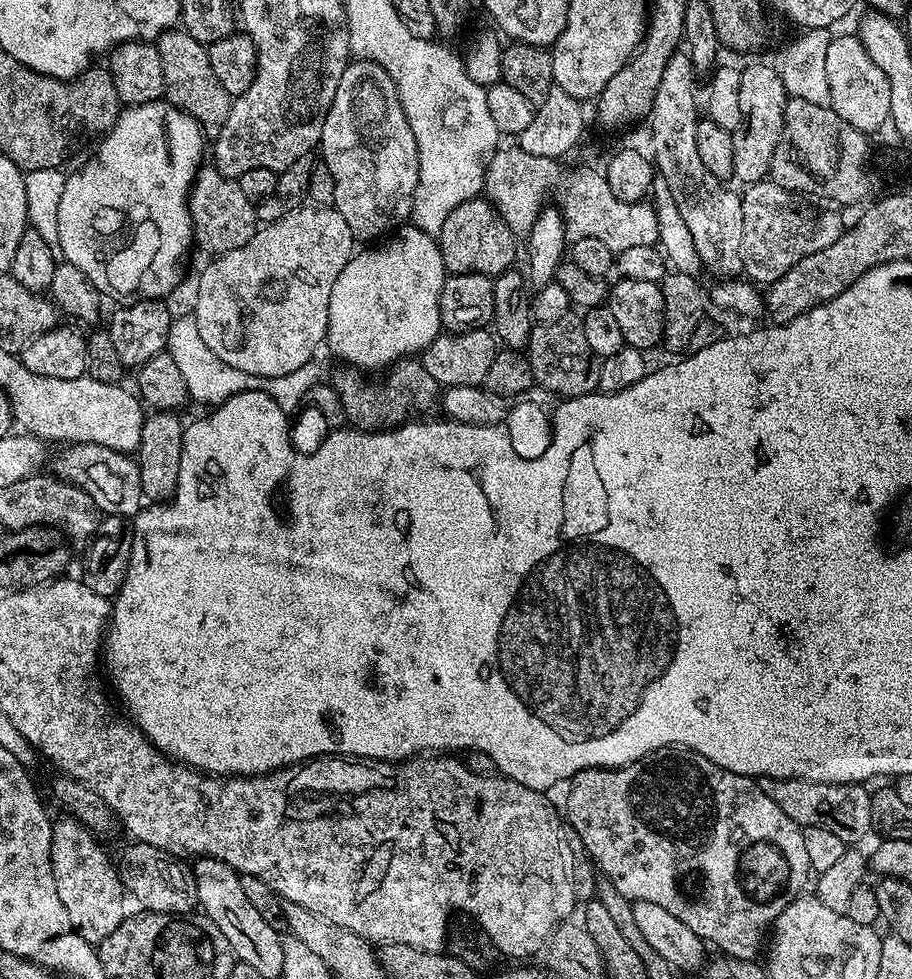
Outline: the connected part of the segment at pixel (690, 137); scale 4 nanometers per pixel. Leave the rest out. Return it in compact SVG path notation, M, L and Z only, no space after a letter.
M677 50L672 57L666 62L666 68L662 70L662 82L658 82L658 90L654 94L654 102L652 103L652 111L650 113L650 121L652 120L652 152L650 151L651 159L654 161L655 171L658 176L666 180L670 188L671 194L674 196L678 211L682 214L683 221L686 222L687 229L690 230L691 237L694 238L695 249L698 250L698 256L705 269L710 270L716 275L716 278L736 278L743 273L742 262L742 202L741 193L739 191L731 192L728 189L729 185L725 181L714 178L714 174L710 174L710 170L706 170L706 166L702 162L702 158L698 155L697 149L697 135L695 133L696 123L698 121L698 114L696 114L696 79L698 73L692 66L692 60L687 54L687 51Z

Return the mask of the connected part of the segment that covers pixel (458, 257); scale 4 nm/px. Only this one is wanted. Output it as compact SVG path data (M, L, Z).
M487 199L462 202L462 206L454 206L454 210L450 210L438 237L445 273L501 276L515 265L512 263L516 260L516 240L517 233L496 215L495 208Z

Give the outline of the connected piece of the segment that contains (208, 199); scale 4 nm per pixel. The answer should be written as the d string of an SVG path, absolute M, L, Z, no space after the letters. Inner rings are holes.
M215 166L201 167L188 193L188 213L192 219L192 238L195 247L209 252L209 257L226 255L238 246L246 246L254 238L258 227L256 204L242 194L239 183L233 177L224 176Z

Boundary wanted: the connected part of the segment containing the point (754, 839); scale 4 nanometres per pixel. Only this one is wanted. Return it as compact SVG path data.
M661 750L653 752L647 756L641 758L641 760L635 760L630 762L626 766L621 768L583 768L578 775L573 776L570 783L567 785L568 788L568 820L566 816L566 824L576 831L578 839L584 843L586 851L592 855L594 863L600 867L599 875L605 880L614 882L614 890L618 890L618 894L622 894L628 900L633 902L641 900L642 902L655 902L658 906L663 906L669 914L674 914L674 918L678 918L686 926L690 926L690 930L694 930L694 934L698 934L701 940L707 942L709 945L712 944L716 948L721 948L725 952L725 957L734 960L756 960L759 957L760 947L764 944L764 935L769 935L770 929L775 925L776 920L782 914L782 910L786 910L786 906L790 906L790 902L795 900L797 896L801 895L805 891L804 883L807 882L808 876L810 880L810 858L806 858L806 846L802 843L802 834L804 829L800 825L794 822L794 818L789 818L784 811L778 805L767 796L766 790L762 790L759 779L751 776L743 776L742 774L734 774L730 770L726 770L722 766L718 766L714 762L710 762L710 758L702 758L696 752L690 752L687 750Z

